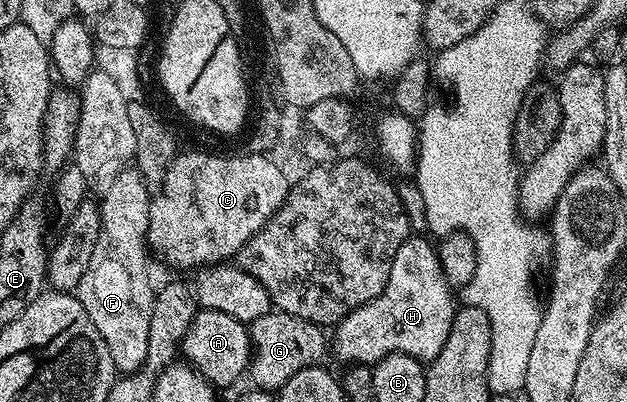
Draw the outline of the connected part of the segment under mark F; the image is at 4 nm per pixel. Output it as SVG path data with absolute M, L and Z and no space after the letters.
M137 166L124 168L101 192L100 199L100 237L96 240L96 249L92 249L92 257L88 260L88 269L84 269L84 277L80 277L77 297L80 305L84 305L84 313L92 317L92 325L96 325L100 337L104 337L104 345L108 345L108 353L112 353L115 372L130 375L144 365L144 357L148 357L148 324L152 318L155 284L150 284L150 267L146 264L148 256L148 221L150 220L150 201L148 185L144 185L144 177Z

